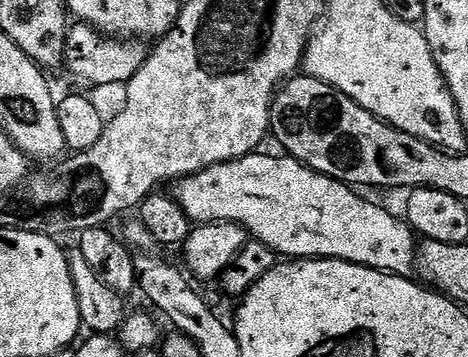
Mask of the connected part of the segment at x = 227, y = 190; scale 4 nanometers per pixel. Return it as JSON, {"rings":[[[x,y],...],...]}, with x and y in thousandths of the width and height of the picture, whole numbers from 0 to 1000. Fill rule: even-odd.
{"rings":[[[549,420],[534,437],[519,437],[513,448],[494,448],[481,459],[459,459],[440,476],[432,476],[412,493],[397,493],[391,504],[374,507],[372,552],[385,571],[389,588],[408,611],[412,630],[421,627],[455,627],[457,622],[491,622],[506,627],[521,641],[524,653],[541,672],[556,672],[568,689],[577,689],[577,700],[590,706],[598,723],[707,723],[714,728],[737,728],[750,739],[771,739],[784,751],[797,751],[810,762],[829,762],[835,773],[870,773],[882,770],[885,754],[893,739],[893,664],[878,639],[872,636],[870,613],[844,605],[838,594],[827,594],[812,571],[801,571],[795,560],[784,560],[784,546],[771,543],[759,524],[722,510],[714,499],[705,499],[697,487],[675,482],[654,462],[641,459],[628,440],[613,431],[596,431],[598,437],[562,437],[562,423]]]}

